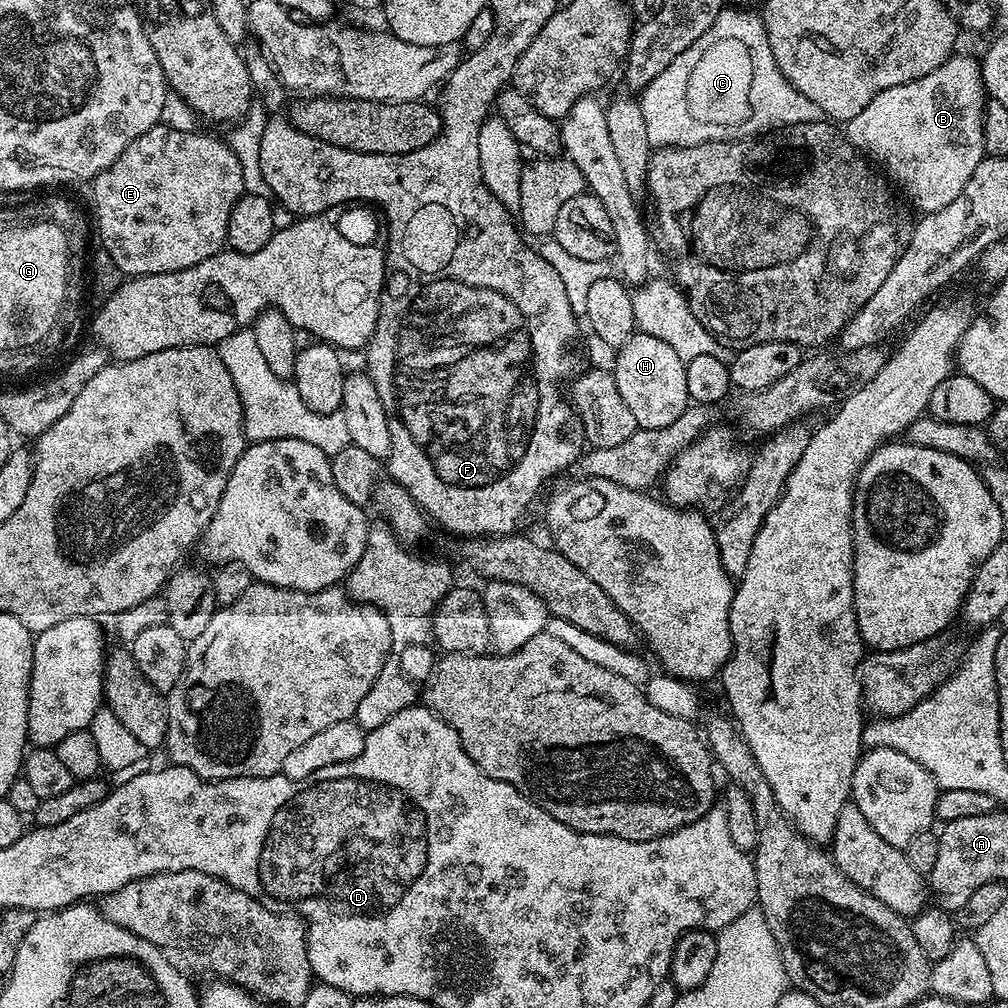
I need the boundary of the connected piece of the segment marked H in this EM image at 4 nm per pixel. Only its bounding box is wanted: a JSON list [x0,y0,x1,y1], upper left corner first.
[614,330,690,428]

